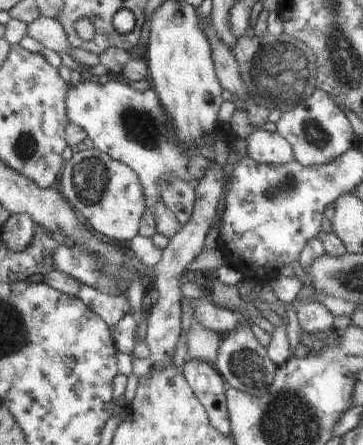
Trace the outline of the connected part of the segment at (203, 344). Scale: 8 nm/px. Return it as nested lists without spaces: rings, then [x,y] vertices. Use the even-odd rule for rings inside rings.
[[[194,322],[187,331],[187,358],[197,358],[206,361],[214,368],[218,354],[218,347],[222,341],[222,335]]]

